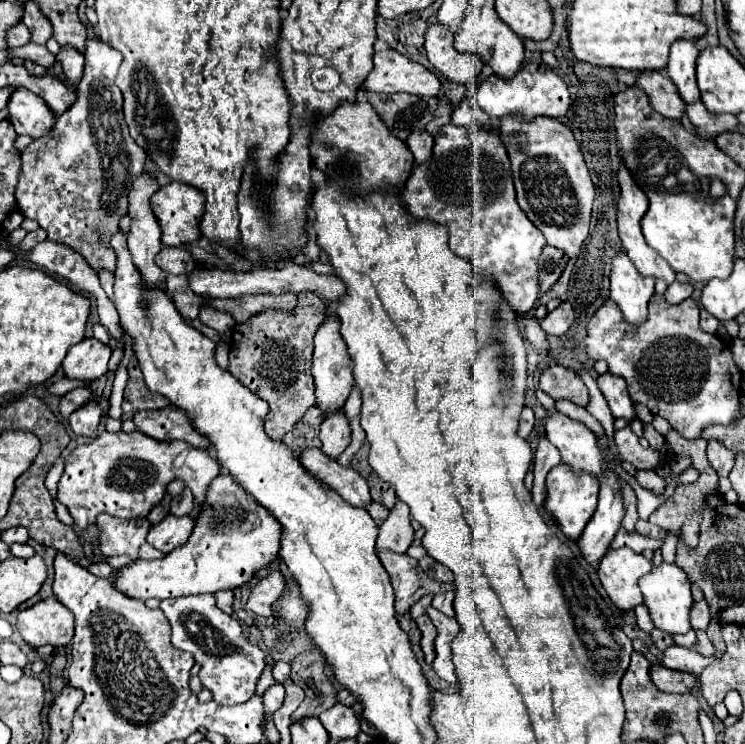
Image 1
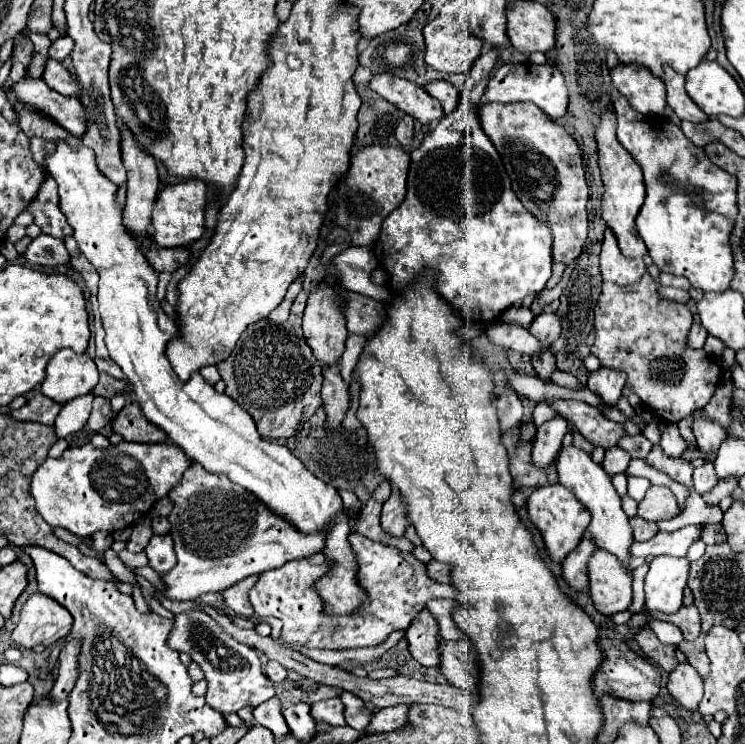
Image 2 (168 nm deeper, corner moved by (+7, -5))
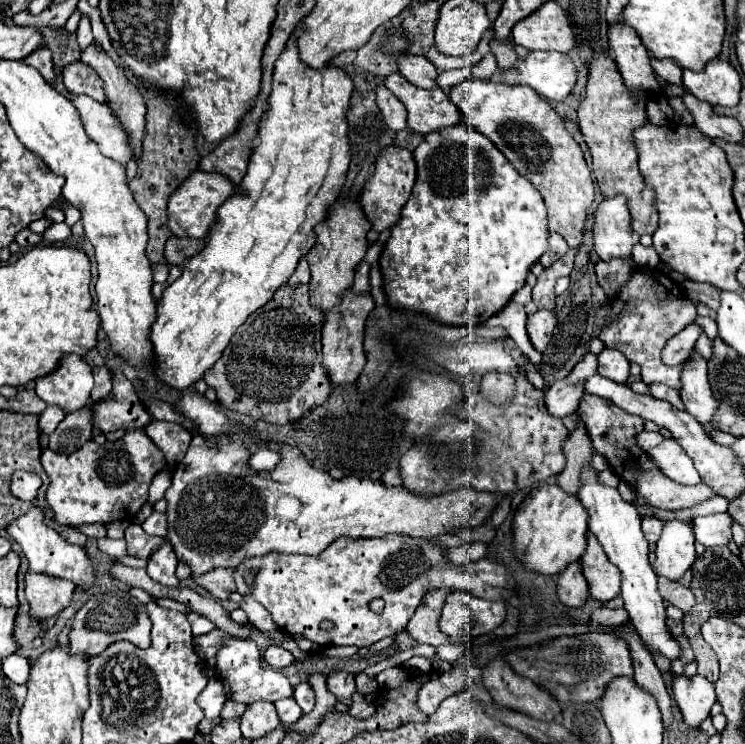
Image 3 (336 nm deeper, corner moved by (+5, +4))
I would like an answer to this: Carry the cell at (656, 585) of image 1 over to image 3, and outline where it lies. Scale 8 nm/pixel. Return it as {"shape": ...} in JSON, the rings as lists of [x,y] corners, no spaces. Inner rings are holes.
{"shape":[[[685,520],[665,522],[661,538],[657,540],[657,560],[653,562],[653,570],[659,576],[665,576],[671,582],[677,582],[695,562],[695,538],[691,532],[691,524]]]}

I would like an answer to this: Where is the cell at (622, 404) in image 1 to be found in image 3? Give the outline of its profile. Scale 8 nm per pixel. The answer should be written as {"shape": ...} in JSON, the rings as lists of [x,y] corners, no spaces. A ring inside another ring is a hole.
{"shape":[[[605,348],[599,356],[597,356],[599,364],[597,364],[597,374],[605,376],[613,382],[627,382],[629,378],[629,360],[619,352],[619,350],[611,350]]]}

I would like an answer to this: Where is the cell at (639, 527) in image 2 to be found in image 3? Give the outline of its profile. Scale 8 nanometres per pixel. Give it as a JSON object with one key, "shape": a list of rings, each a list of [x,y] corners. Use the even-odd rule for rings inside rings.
{"shape":[[[645,516],[643,518],[643,534],[645,534],[647,542],[655,544],[661,536],[661,528],[663,528],[663,520],[659,520],[655,516]]]}

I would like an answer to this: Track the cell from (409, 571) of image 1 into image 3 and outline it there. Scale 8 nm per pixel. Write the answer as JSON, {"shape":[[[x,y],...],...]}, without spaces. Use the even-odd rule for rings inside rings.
{"shape":[[[387,534],[381,538],[367,538],[367,540],[351,540],[349,536],[341,536],[341,540],[331,542],[321,556],[299,556],[299,554],[279,554],[271,552],[267,556],[257,556],[251,560],[245,560],[235,568],[235,584],[239,594],[251,596],[257,602],[261,602],[273,616],[273,622],[279,626],[281,632],[287,634],[303,634],[311,642],[321,646],[371,646],[387,636],[401,634],[417,606],[421,604],[421,598],[425,592],[435,588],[447,588],[447,590],[461,590],[471,592],[483,600],[501,600],[503,584],[507,584],[507,568],[501,564],[495,564],[489,558],[465,564],[465,566],[453,566],[445,560],[443,550],[439,546],[429,544],[425,538],[411,538],[403,534]],[[255,570],[253,584],[245,582],[245,574]],[[373,598],[385,600],[385,610],[381,614],[375,614],[369,610],[369,602]],[[331,620],[335,624],[333,630],[321,630],[319,622]]]}

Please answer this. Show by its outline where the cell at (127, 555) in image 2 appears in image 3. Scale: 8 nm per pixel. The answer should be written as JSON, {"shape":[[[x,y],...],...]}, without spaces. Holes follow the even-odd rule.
{"shape":[[[101,538],[99,542],[99,550],[103,550],[103,552],[107,552],[111,558],[123,558],[123,556],[127,556],[127,544],[125,544],[125,540],[121,538],[121,540],[111,540],[111,538]]]}

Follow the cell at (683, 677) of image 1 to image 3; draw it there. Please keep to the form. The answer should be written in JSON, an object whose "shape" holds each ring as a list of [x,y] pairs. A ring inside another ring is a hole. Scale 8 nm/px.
{"shape":[[[587,632],[581,636],[561,636],[555,638],[553,644],[541,646],[541,648],[525,648],[525,650],[513,650],[507,656],[507,662],[515,672],[519,672],[525,678],[531,678],[535,684],[545,688],[551,696],[555,696],[559,702],[597,702],[605,690],[607,684],[613,678],[627,676],[633,678],[633,664],[631,664],[631,652],[627,648],[627,642],[613,632]]]}

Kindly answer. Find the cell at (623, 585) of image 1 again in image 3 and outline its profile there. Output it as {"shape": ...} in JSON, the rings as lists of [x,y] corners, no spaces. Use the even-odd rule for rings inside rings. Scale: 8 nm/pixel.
{"shape":[[[593,534],[587,536],[587,550],[581,556],[583,576],[589,584],[589,594],[599,602],[609,602],[621,592],[619,570],[607,560],[599,540]]]}

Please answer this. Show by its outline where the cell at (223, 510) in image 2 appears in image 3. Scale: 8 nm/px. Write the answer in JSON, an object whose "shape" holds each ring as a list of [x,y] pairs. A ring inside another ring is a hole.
{"shape":[[[193,436],[191,440],[191,448],[189,452],[185,454],[183,462],[177,466],[175,474],[173,474],[173,484],[171,488],[165,492],[165,500],[167,500],[167,520],[169,520],[169,534],[167,534],[167,540],[173,544],[179,560],[183,564],[187,564],[191,568],[191,578],[195,576],[201,576],[201,574],[207,574],[215,568],[235,568],[239,566],[243,560],[247,558],[255,558],[255,556],[265,556],[267,552],[283,552],[283,554],[311,554],[311,556],[317,556],[319,552],[323,552],[333,540],[337,540],[339,536],[351,536],[351,538],[373,538],[373,536],[385,536],[385,534],[391,534],[391,532],[397,532],[397,534],[407,534],[407,536],[417,536],[417,538],[429,538],[429,536],[437,536],[437,534],[445,534],[451,526],[453,528],[477,528],[483,524],[483,520],[487,520],[497,504],[497,496],[493,496],[491,492],[477,492],[473,488],[459,488],[457,492],[447,492],[447,494],[441,494],[441,496],[427,496],[427,498],[417,498],[415,494],[407,492],[405,488],[401,486],[393,486],[393,488],[387,488],[383,486],[379,480],[369,480],[369,478],[357,478],[357,476],[347,476],[343,480],[333,480],[325,470],[317,470],[313,468],[311,464],[307,464],[307,460],[303,456],[299,456],[299,450],[293,448],[293,446],[287,446],[287,444],[279,444],[279,450],[283,454],[283,462],[271,470],[271,472],[255,472],[255,470],[249,470],[247,466],[247,458],[249,458],[249,452],[247,452],[247,446],[243,444],[243,440],[239,440],[237,436],[223,436],[223,440],[219,442],[217,448],[209,448],[209,444],[203,440],[203,436]]]}

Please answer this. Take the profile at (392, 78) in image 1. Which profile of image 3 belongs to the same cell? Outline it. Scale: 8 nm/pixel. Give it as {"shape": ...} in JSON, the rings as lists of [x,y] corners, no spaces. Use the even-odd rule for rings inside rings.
{"shape":[[[401,74],[385,76],[387,88],[405,104],[407,126],[419,134],[429,134],[439,128],[453,126],[461,120],[459,108],[451,104],[447,92],[441,88],[421,90],[403,80]]]}

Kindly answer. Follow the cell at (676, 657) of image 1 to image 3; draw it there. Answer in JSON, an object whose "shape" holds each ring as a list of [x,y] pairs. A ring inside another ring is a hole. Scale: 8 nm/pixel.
{"shape":[[[681,674],[673,678],[671,688],[685,724],[691,728],[699,728],[701,722],[709,716],[709,710],[715,702],[713,684],[699,674],[695,674],[693,678]]]}

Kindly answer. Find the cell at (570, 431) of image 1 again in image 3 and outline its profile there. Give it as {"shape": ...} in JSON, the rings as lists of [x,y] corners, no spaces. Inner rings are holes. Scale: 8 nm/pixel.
{"shape":[[[591,464],[581,468],[581,488],[577,492],[577,498],[589,512],[589,532],[599,540],[607,558],[619,568],[623,576],[621,596],[625,600],[625,610],[629,614],[631,624],[635,626],[641,640],[651,650],[665,654],[669,660],[675,660],[679,656],[679,644],[673,640],[673,636],[667,632],[667,626],[665,626],[665,606],[657,592],[657,574],[653,572],[649,558],[647,558],[649,548],[641,532],[639,512],[633,508],[633,504],[621,498],[617,488],[601,484],[599,472]]]}

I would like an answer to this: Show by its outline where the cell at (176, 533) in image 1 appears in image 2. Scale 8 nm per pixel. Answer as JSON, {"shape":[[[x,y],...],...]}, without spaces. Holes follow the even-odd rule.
{"shape":[[[153,535],[145,549],[145,555],[149,559],[149,567],[153,567],[159,575],[169,573],[169,569],[173,569],[177,563],[177,557],[173,551],[173,539],[169,535],[163,535],[163,537]]]}

